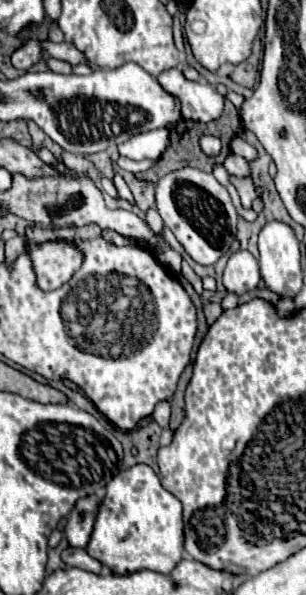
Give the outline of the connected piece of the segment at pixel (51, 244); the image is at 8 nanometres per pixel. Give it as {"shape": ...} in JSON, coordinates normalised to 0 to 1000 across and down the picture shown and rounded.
{"shape":[[[157,405],[144,412],[98,408],[92,425],[105,429],[124,479],[144,489],[170,489],[209,479],[268,445],[268,425],[196,405]]]}

